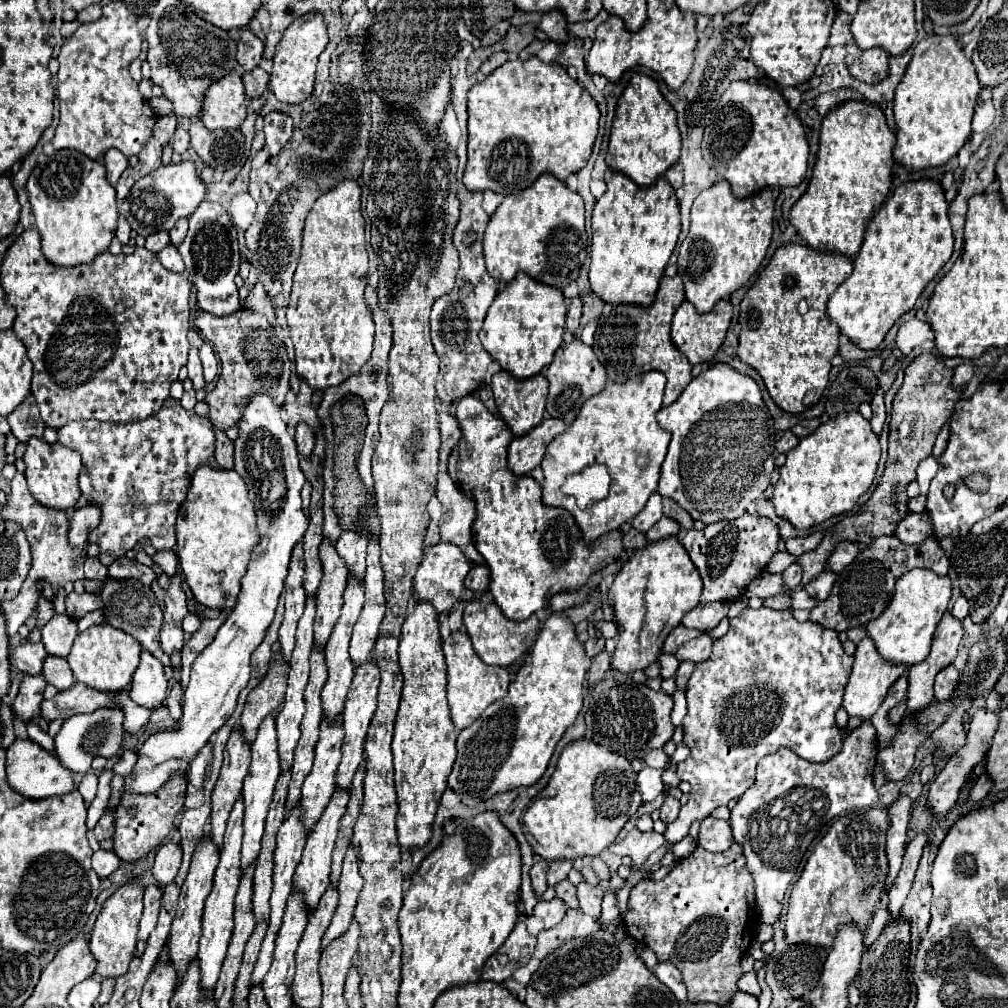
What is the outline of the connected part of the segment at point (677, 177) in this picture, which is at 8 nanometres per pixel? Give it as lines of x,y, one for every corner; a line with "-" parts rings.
674,164
674,166
664,174
664,178
670,182
670,186
672,186
674,190
678,190
678,188
682,186
682,166

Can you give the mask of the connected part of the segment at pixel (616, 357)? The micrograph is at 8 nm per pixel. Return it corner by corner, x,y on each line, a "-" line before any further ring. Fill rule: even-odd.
662,278
660,288
656,292
656,300
648,308
636,308
628,304
614,306
610,314
598,318
598,328
594,334
594,344
592,350
606,368
608,380
612,382
624,382
626,378
634,378
638,374
650,372
650,370
660,370
668,382
666,382
666,392
664,392
664,406
670,406
682,390
690,384
692,380
692,364
684,354
680,354
670,340
670,322
676,312
676,308
684,302
684,286
682,278

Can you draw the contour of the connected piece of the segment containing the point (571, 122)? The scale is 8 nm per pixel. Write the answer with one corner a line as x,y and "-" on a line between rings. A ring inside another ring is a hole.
536,56
522,62
508,60
496,68
486,80
468,90
468,164
464,170
464,186
470,192
492,190
498,194
514,194
532,186
540,174
554,174
566,180
570,174
582,170
592,154
598,134
598,104
578,86
562,66
544,64

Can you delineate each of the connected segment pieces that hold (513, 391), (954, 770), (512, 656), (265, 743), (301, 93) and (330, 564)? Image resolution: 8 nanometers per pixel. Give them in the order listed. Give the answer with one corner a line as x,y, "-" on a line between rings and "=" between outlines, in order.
500,370
492,378
492,392
496,408
514,436
524,436
542,422
548,382
542,374
516,380
=
988,708
976,710
976,714
974,714
972,720
970,720
970,728
968,728
968,732
966,732
966,744
964,744
958,752
954,752
954,756
950,758
950,762
944,764
944,768
938,772
936,780
930,784
928,806
930,806
930,812
932,812
938,820
944,818
944,814
956,804
958,792
960,792
962,784
966,782
966,778
970,776
972,768
974,768
978,762
982,762
984,756
986,756
986,752
990,750
992,738
994,738
994,734
996,734
996,730
998,730
998,714
996,714
994,710
988,710
=
472,598
472,600
468,600
468,604
464,608
464,626
466,626
468,636
472,638
474,650
482,662
506,668
506,666
514,664
516,660
520,660
524,656
524,652
528,652
528,648
532,646
536,632
538,632
538,618
530,616
528,620
514,622
514,620
504,618
502,610
496,604
486,604
480,598
=
270,716
266,718
266,722
262,722
258,736
252,744
252,762
250,762
250,772
244,780
244,788
242,788
242,798
244,798
244,838
242,838
242,860
240,860
240,868
242,874
246,872
248,866
252,866
258,858
260,852
260,838
264,834
264,822
266,822
266,814
268,814
268,806
272,802
272,794
274,794
274,786
276,780
280,776
280,766
278,766
278,742
276,742
276,718
=
320,12
304,14
304,16
296,18
286,28
282,40
276,46
276,54
274,54
274,60
272,60
274,68
272,68
272,74
270,74
270,88
280,102
298,104
298,102
304,102
312,94
318,56
324,52
326,44
328,44
326,22
324,22
324,16
=
324,540
320,546
320,562
322,562
322,582
316,596
316,620
314,620
314,646
318,650
326,648
326,642
340,618
342,610
342,594
346,588
346,564
338,556
336,548

